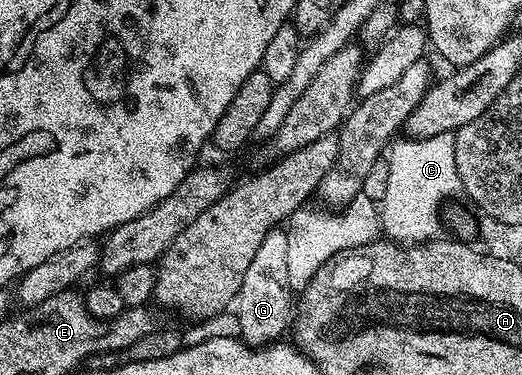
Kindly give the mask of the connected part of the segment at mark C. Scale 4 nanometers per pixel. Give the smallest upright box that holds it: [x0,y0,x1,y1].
[378,134,461,245]

